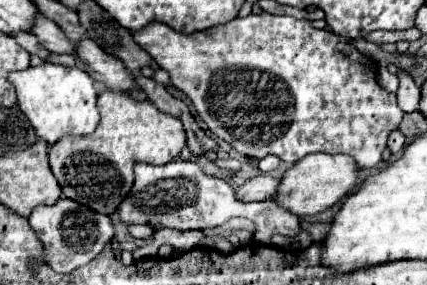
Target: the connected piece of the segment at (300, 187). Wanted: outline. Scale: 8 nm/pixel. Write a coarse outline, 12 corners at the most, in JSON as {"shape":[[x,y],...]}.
{"shape":[[306,155],[274,199],[298,217],[354,191],[352,157]]}

